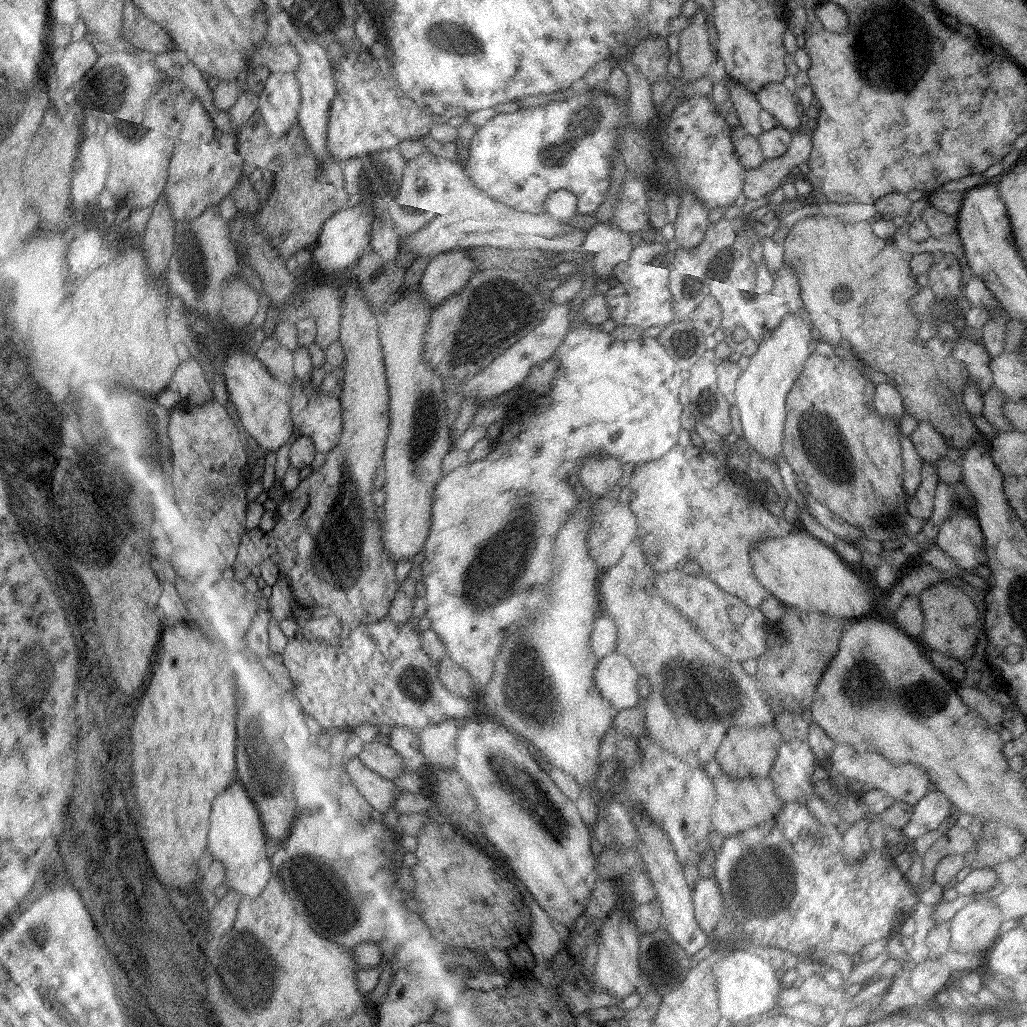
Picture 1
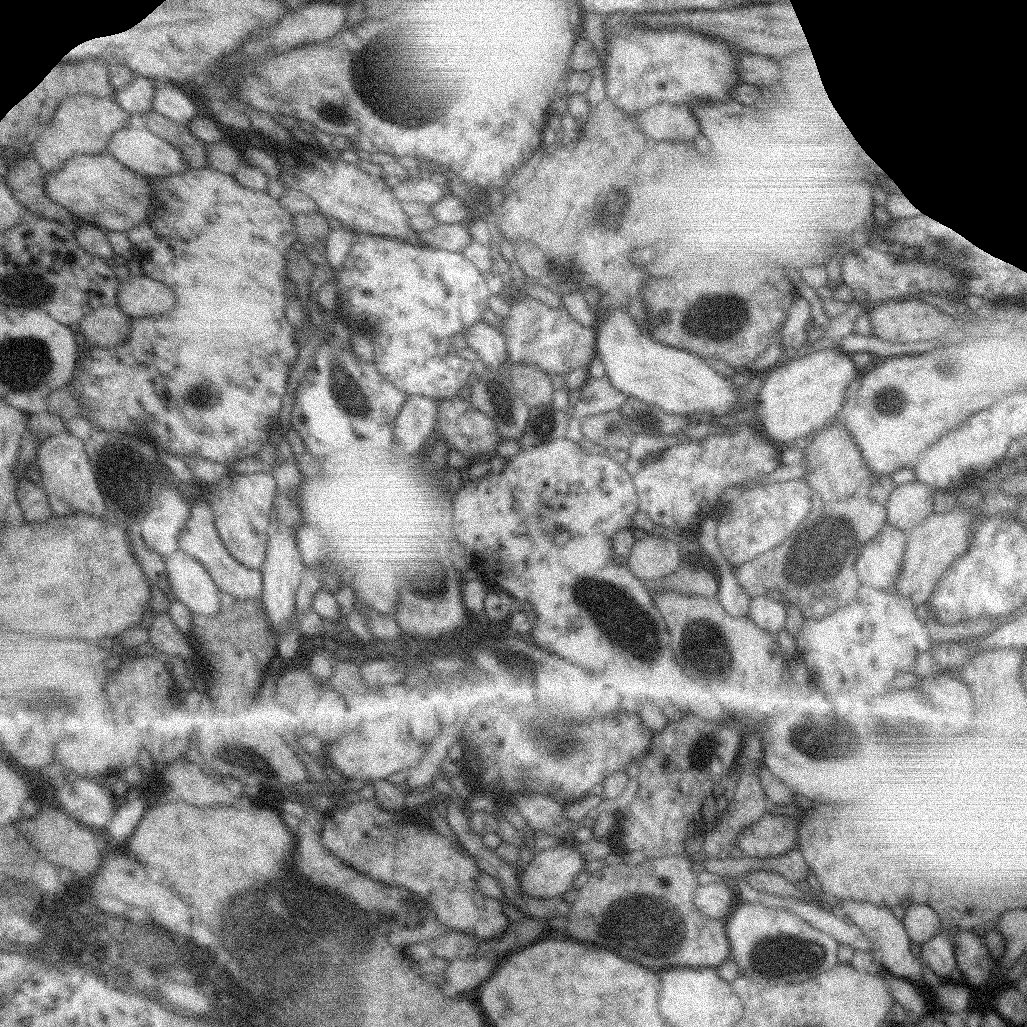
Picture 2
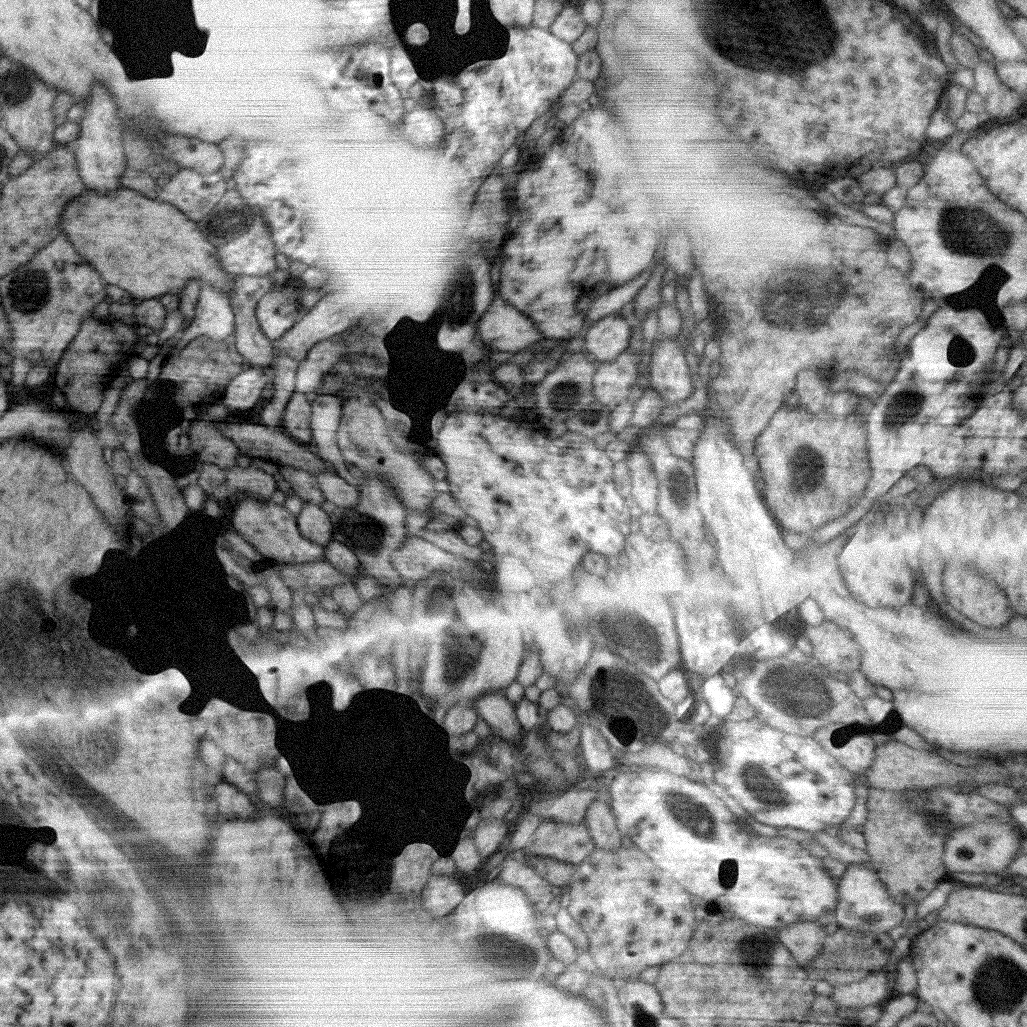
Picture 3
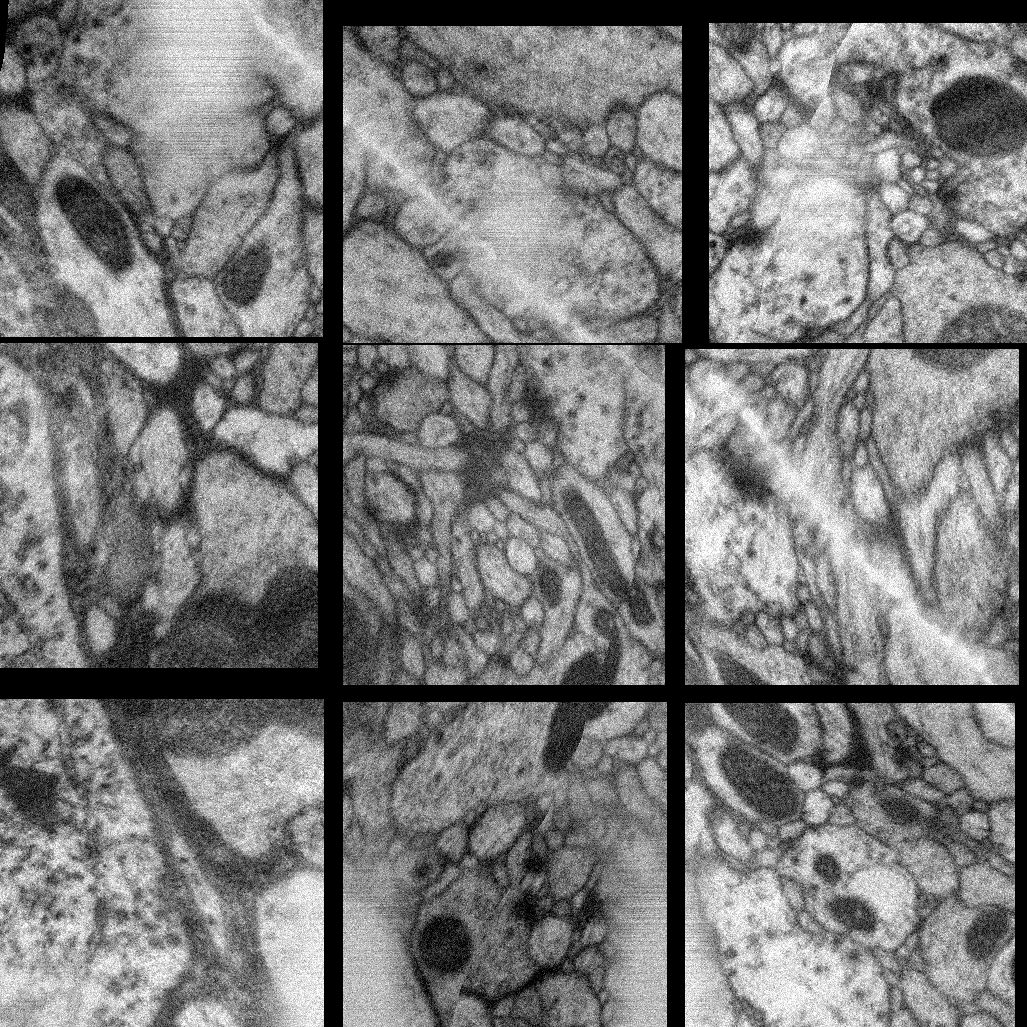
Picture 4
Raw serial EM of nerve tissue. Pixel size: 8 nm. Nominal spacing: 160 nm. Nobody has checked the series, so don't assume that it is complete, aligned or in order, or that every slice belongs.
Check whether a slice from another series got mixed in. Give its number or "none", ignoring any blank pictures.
none

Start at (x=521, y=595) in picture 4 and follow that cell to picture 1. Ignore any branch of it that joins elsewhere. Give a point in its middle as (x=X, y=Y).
(x=264, y=408)

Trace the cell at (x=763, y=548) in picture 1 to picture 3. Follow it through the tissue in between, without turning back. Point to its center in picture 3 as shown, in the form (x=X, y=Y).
(x=874, y=564)

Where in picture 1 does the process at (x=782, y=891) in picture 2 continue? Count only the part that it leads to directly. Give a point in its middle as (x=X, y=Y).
(x=354, y=809)

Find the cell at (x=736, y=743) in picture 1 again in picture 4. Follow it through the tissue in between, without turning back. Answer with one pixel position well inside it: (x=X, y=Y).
(x=929, y=861)

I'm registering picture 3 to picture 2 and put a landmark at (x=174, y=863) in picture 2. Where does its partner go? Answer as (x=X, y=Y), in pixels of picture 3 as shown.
(x=7, y=501)

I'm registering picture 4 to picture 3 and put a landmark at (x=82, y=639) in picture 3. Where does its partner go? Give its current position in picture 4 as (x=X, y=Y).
(x=290, y=618)

